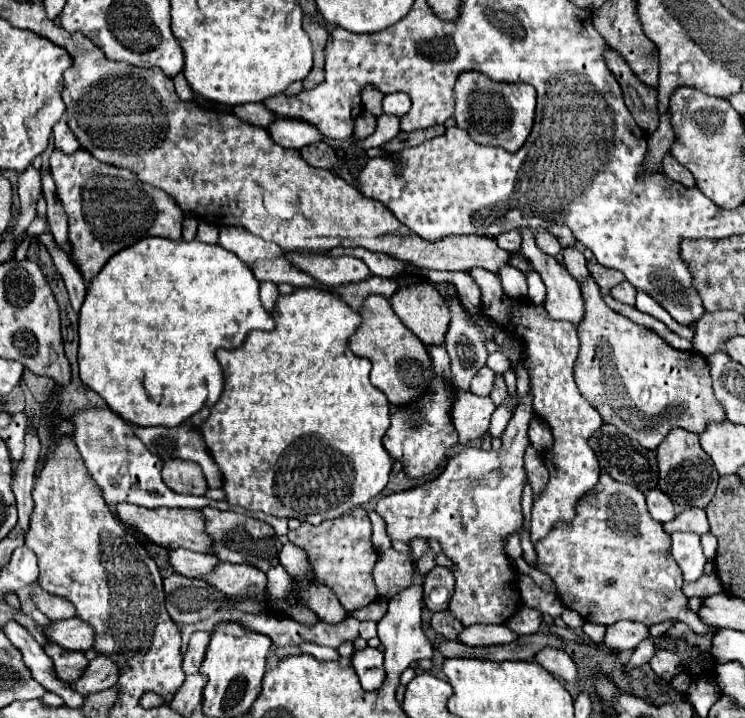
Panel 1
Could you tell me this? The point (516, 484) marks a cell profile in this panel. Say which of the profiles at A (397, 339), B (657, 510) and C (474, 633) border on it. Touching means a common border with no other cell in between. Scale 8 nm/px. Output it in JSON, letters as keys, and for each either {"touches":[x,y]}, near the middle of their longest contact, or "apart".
{"A":"apart","B":"apart","C":{"touches":[483,623]}}

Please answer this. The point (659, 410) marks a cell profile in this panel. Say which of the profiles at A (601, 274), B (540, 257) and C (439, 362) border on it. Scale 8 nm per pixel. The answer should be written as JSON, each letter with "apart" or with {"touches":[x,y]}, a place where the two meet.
{"A":{"touches":[596,283]},"B":{"touches":[583,304]},"C":"apart"}

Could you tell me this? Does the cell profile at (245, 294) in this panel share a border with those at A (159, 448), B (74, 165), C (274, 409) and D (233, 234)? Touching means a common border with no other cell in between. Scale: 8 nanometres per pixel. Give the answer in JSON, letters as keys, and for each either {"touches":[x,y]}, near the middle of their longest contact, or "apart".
{"A":{"touches":[162,425]},"B":{"touches":[130,246]},"C":{"touches":[236,347]},"D":{"touches":[233,253]}}

